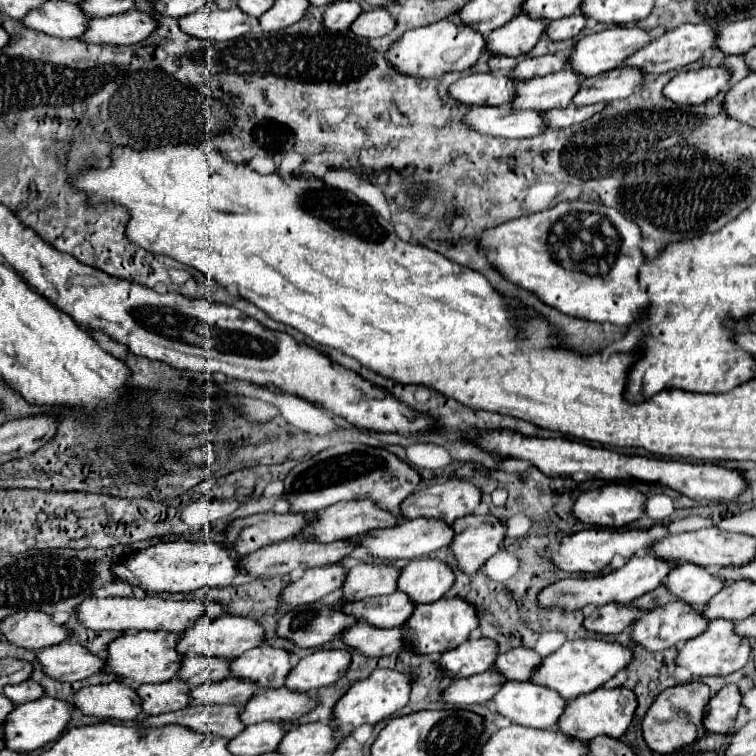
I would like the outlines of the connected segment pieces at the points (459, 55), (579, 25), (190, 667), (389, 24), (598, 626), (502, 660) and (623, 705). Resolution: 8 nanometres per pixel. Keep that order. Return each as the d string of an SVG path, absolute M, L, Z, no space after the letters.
M441 19L433 25L425 25L419 29L409 29L391 45L387 53L387 61L395 71L401 71L411 77L441 77L449 71L465 71L475 65L479 55L485 51L485 37L477 33L471 25L453 23L449 19Z
M575 13L571 17L563 17L557 21L549 21L547 23L547 37L551 41L559 41L559 39L573 39L585 25L587 19L583 19L581 13Z
M183 657L177 679L197 687L209 681L223 681L229 675L229 661L211 657Z
M377 7L377 9L371 9L371 11L365 11L361 13L353 23L351 23L351 31L359 37L383 37L387 35L391 29L395 27L395 21L393 17Z
M609 603L605 607L595 607L587 611L587 617L583 621L583 627L593 633L601 635L615 635L627 629L639 615L639 609L619 605L619 603Z
M525 647L511 649L507 653L499 653L495 661L495 669L509 681L529 681L533 671L539 667L541 657Z
M617 687L617 689L595 689L587 695L581 695L577 699L567 701L567 709L563 711L563 715L557 721L559 731L563 731L567 737L579 739L583 743L595 739L597 735L607 735L613 739L619 739L627 727L633 721L637 709L637 699L629 689Z

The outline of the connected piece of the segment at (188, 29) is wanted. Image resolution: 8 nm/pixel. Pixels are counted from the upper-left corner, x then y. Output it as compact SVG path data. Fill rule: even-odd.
M239 7L231 9L205 9L205 11L195 11L187 17L179 19L179 27L183 33L199 39L213 39L213 41L229 41L239 37L239 33L247 31L247 23L259 25L255 17L247 19L249 15L243 13Z

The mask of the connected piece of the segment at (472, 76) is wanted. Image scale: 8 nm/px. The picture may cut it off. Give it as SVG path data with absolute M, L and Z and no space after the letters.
M469 73L449 87L449 97L471 105L503 105L515 95L515 81L509 77L495 77L491 73Z

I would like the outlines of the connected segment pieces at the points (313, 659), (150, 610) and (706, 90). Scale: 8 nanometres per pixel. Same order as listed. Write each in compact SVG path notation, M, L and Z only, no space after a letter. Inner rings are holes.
M319 649L291 669L285 679L285 687L299 693L315 693L321 687L333 685L351 663L347 649Z
M89 597L87 601L81 601L79 607L75 609L77 621L91 629L91 631L173 631L181 633L191 625L197 617L203 613L211 617L221 617L225 615L225 609L221 605L209 607L203 601L173 601L173 599L161 599L161 597L145 597L145 599L135 599L135 597L125 597L125 599L97 599ZM163 623L175 625L175 627L161 627Z
M701 67L699 71L677 73L663 89L663 97L679 105L701 105L713 99L729 81L723 67Z

